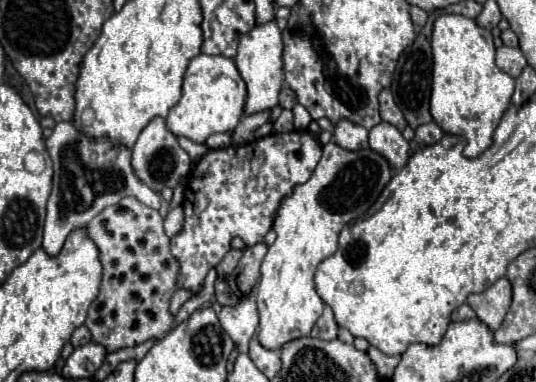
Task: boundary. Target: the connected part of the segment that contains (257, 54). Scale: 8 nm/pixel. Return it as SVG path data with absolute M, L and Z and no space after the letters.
M276 20L258 24L240 38L238 54L236 54L234 62L248 88L244 114L262 112L262 110L274 108L278 104L278 94L282 88L282 50L284 50L284 42L282 42L282 32L280 32Z

